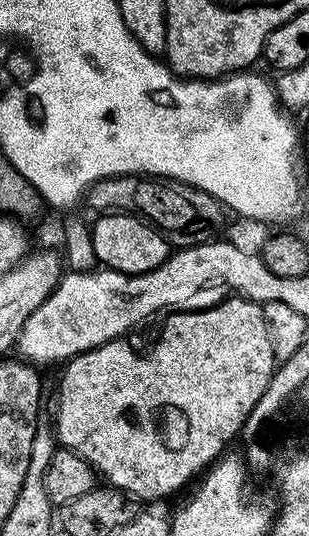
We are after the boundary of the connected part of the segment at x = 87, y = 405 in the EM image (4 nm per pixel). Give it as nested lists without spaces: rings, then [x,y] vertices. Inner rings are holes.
[[[229,299],[233,300],[225,300],[222,304],[215,305],[214,308],[203,309],[202,312],[177,310],[166,315],[164,317],[164,319],[166,318],[165,325],[161,328],[161,337],[158,338],[157,345],[150,350],[149,356],[140,356],[128,344],[128,339],[122,338],[109,340],[103,346],[92,348],[89,352],[81,352],[68,361],[60,369],[60,371],[62,370],[61,381],[57,384],[55,435],[58,445],[85,460],[108,487],[118,488],[138,502],[161,500],[164,496],[173,496],[192,476],[198,475],[197,477],[200,477],[226,451],[224,448],[244,429],[245,419],[249,417],[251,410],[259,402],[259,398],[263,398],[275,371],[275,361],[271,350],[271,338],[267,334],[264,307],[256,304],[253,300]]]

